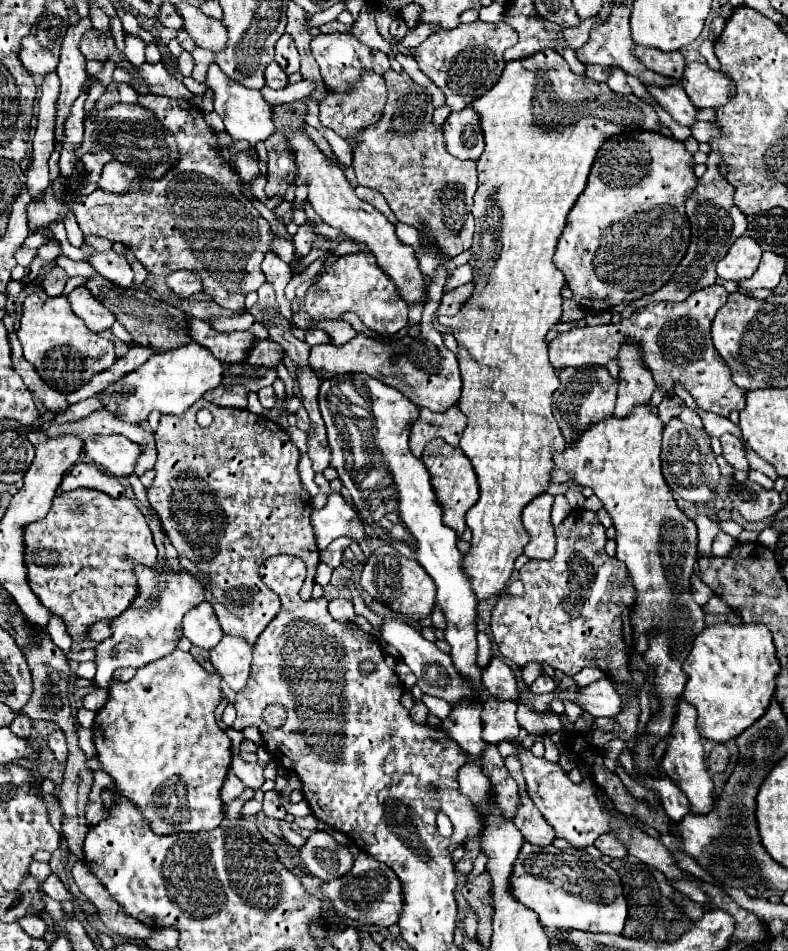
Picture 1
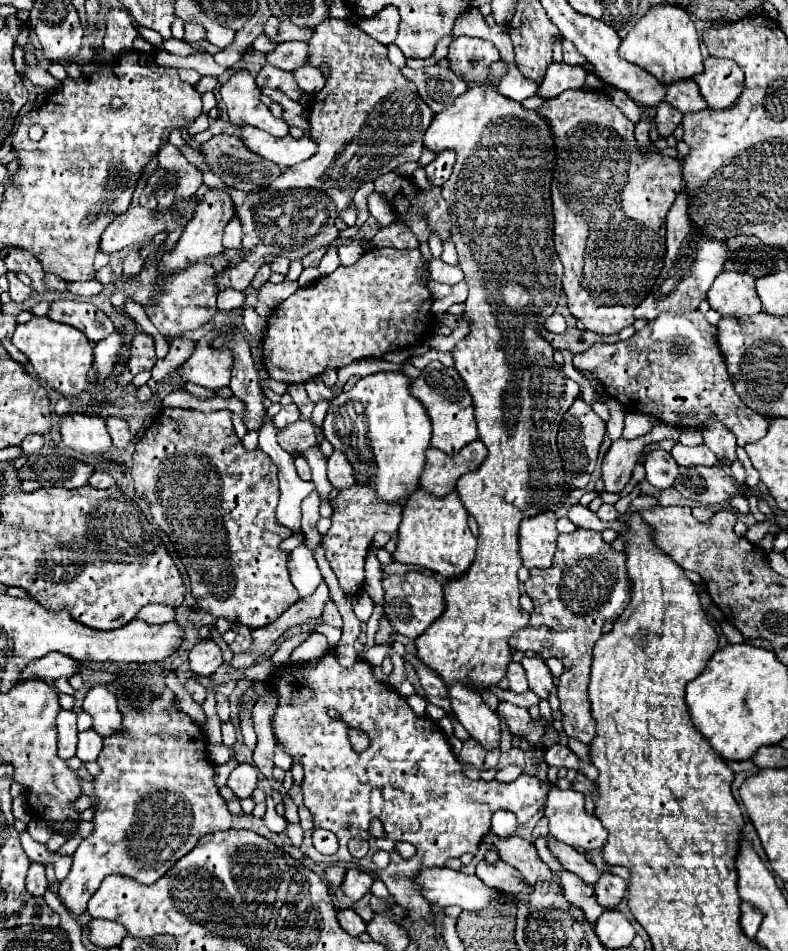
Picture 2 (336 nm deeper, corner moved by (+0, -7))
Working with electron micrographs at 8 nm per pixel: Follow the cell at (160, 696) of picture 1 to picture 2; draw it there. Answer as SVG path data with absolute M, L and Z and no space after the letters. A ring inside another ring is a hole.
M109 683L107 689L117 695L119 709L123 713L123 733L103 739L103 751L97 759L103 771L95 777L95 831L81 841L73 855L71 873L59 883L57 897L73 915L83 915L87 911L87 901L93 897L105 877L125 875L143 885L151 885L161 879L173 867L173 863L187 855L203 835L227 831L231 829L233 821L227 803L219 795L219 789L213 781L215 767L211 761L207 761L205 735L201 727L197 727L183 711L177 709L171 689L165 689L163 695L143 711L135 711L129 705L133 697L123 695L121 687Z

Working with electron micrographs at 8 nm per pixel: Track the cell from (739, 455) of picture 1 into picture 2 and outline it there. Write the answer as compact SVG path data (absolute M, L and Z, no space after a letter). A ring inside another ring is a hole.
M709 421L705 427L703 427L703 439L705 439L705 445L717 455L717 457L727 457L729 461L735 461L737 455L735 455L735 435L725 429L723 423L719 421Z

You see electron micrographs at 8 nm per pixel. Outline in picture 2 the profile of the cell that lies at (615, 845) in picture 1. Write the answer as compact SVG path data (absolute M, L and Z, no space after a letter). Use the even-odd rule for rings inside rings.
M603 873L595 885L597 903L603 909L617 909L617 905L625 897L625 891L627 891L627 883L621 877L615 877L611 873Z

